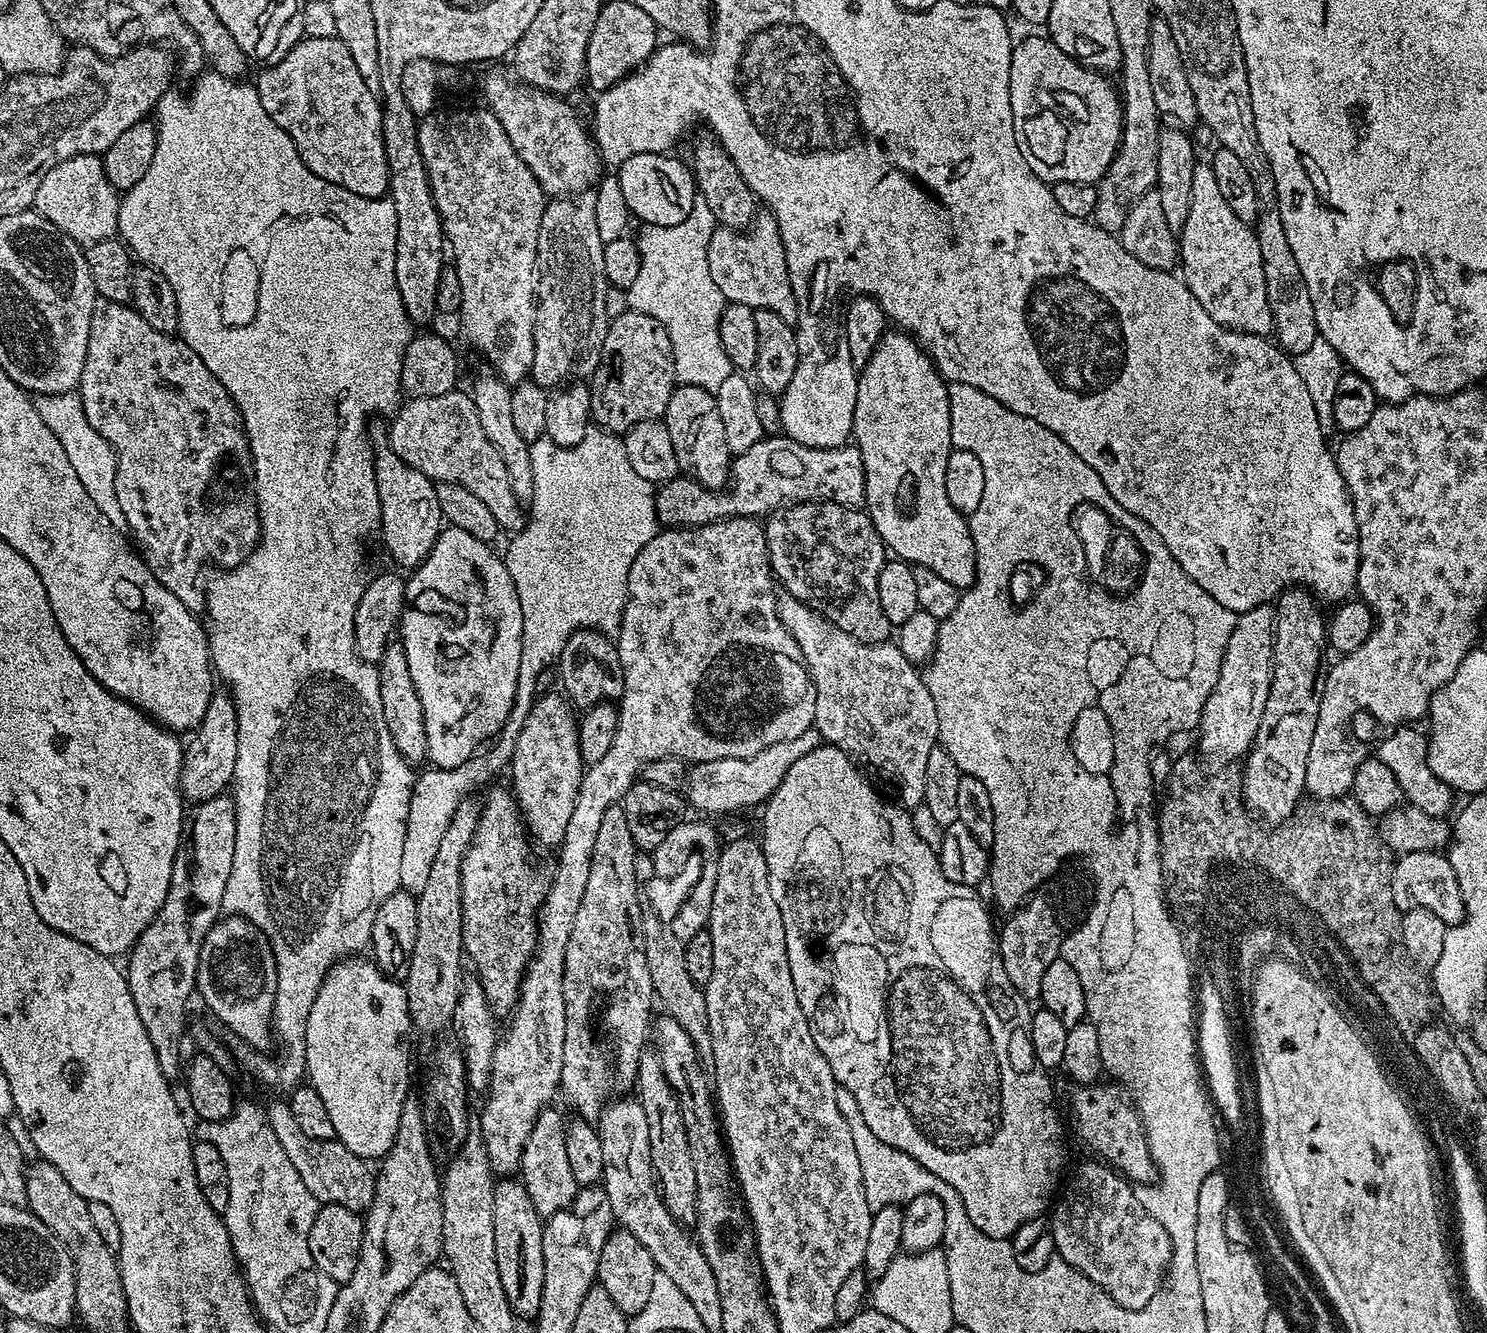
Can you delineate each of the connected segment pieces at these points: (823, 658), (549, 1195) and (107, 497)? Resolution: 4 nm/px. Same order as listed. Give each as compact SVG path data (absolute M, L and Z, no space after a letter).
M784 594L777 599L776 605L780 621L798 642L808 675L812 678L816 691L814 726L820 732L821 741L833 748L841 748L861 761L864 759L880 772L889 772L900 783L899 799L903 807L908 810L917 808L924 802L926 762L930 759L930 750L938 747L940 738L938 710L917 665L908 661L895 643L863 644L858 638L846 634L846 630L838 630L838 626L831 624L822 613L798 598Z
M556 1106L544 1108L534 1122L534 1130L530 1130L530 1138L526 1138L518 1176L526 1186L526 1194L530 1194L530 1202L534 1202L534 1210L538 1210L541 1218L573 1207L578 1186L574 1182L566 1155L566 1116Z
M75 391L62 392L53 396L36 396L34 400L38 414L46 426L50 426L54 438L62 442L62 450L66 450L66 458L70 458L70 466L74 466L74 474L86 486L86 494L94 501L94 506L110 518L110 522L116 528L125 527L124 515L118 506L118 498L114 490L114 478L116 477L116 455L112 447L90 426L86 414L82 410L82 402Z

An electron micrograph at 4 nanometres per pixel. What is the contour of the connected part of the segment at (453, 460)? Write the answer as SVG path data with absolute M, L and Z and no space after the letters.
M460 391L405 399L391 417L392 428L387 429L389 446L399 458L433 482L457 484L470 490L470 494L486 502L505 533L515 534L526 523L525 513L524 516L520 513L522 501L510 486L510 474L506 474L502 454L494 450L490 438L486 438L486 430L482 430L471 395Z

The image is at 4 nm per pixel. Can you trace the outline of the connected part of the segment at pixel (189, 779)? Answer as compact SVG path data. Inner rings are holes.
M213 694L210 706L200 725L191 733L192 749L184 752L184 765L180 771L180 794L188 802L209 800L221 795L233 783L234 766L238 762L238 718L236 702L231 695Z

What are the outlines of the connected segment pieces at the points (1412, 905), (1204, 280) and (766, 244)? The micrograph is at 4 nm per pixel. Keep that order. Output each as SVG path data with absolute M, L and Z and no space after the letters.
M1439 851L1403 853L1392 866L1392 889L1394 906L1398 906L1401 913L1421 908L1430 910L1430 914L1438 914L1445 926L1455 926L1464 921L1464 899L1454 866L1450 866L1447 855Z
M1198 162L1194 166L1190 193L1190 214L1178 234L1178 264L1182 271L1184 285L1202 302L1202 310L1214 318L1223 328L1233 328L1235 332L1245 332L1265 338L1273 335L1272 311L1270 298L1266 294L1266 274L1262 270L1262 250L1258 247L1258 238L1253 225L1242 222L1234 210L1230 210L1230 202L1218 187L1214 179L1214 170L1211 163Z
M761 211L743 230L717 227L715 234L710 238L708 261L710 278L714 278L714 286L722 290L725 301L745 304L755 309L774 310L774 314L778 314L782 322L795 325L798 306L794 290L790 286L778 222L771 212Z

